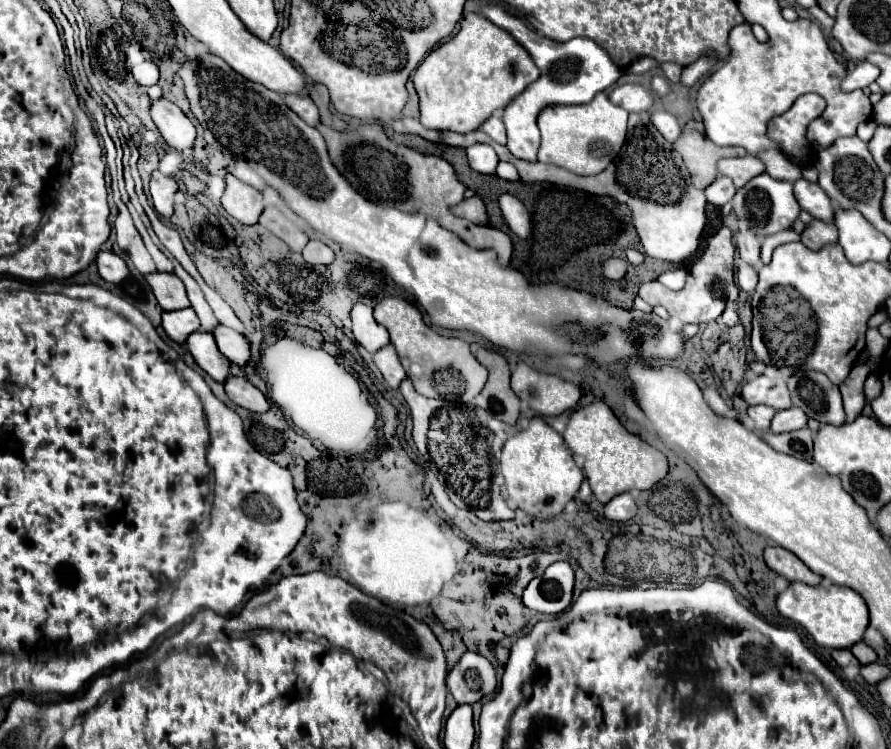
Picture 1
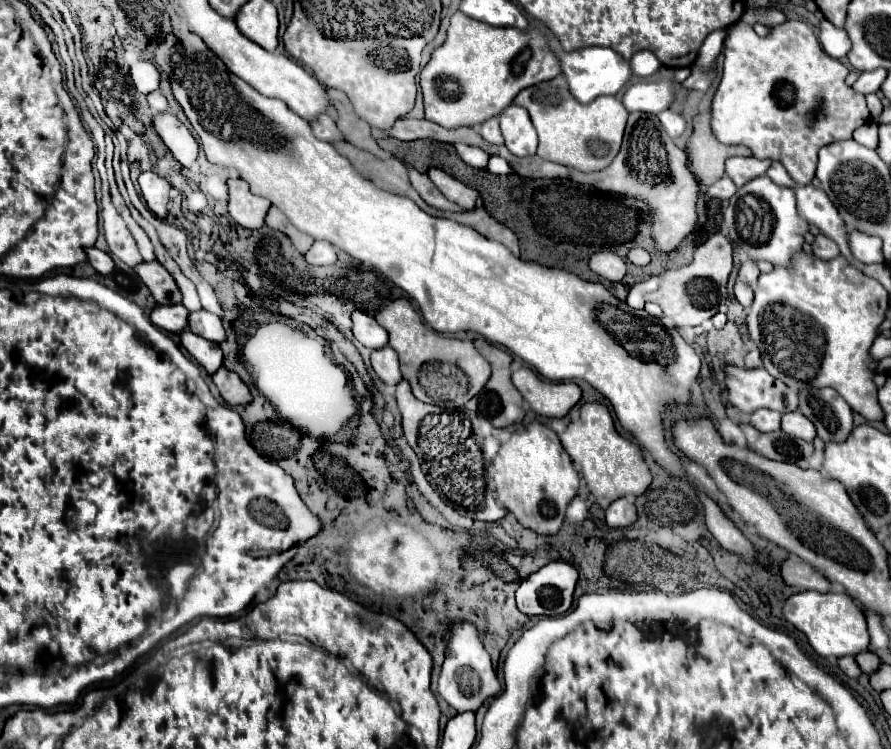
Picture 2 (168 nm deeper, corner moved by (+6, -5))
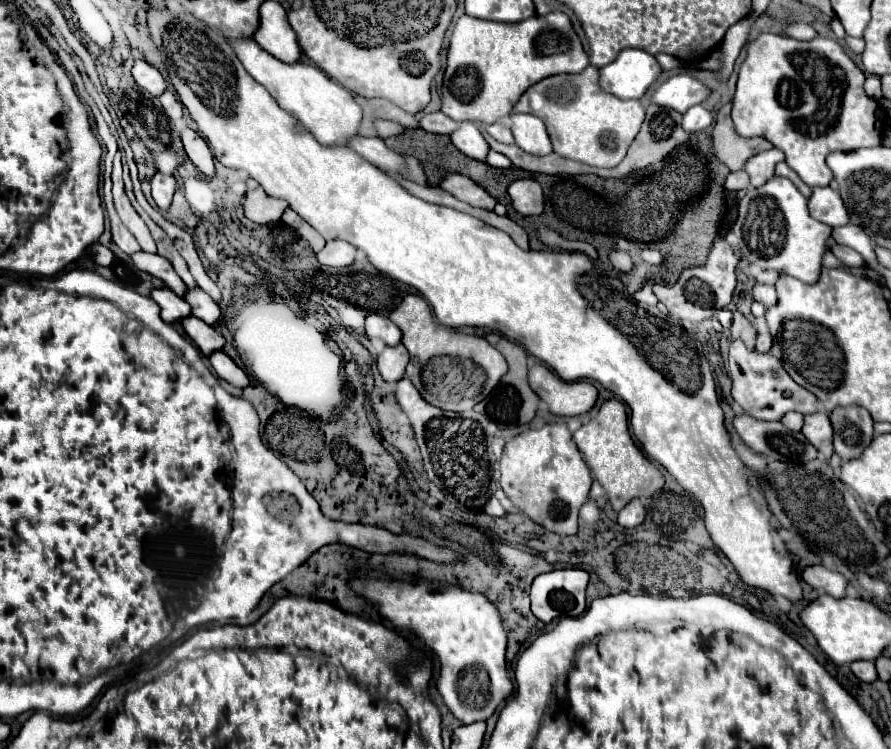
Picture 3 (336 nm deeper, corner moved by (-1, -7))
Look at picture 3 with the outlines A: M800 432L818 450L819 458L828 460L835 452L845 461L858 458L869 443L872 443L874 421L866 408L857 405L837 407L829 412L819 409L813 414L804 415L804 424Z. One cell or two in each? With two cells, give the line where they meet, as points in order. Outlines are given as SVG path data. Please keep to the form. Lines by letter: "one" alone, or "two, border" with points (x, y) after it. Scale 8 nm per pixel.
A: two, border (829, 412), (828, 419), (832, 428), (831, 442), (834, 451)

